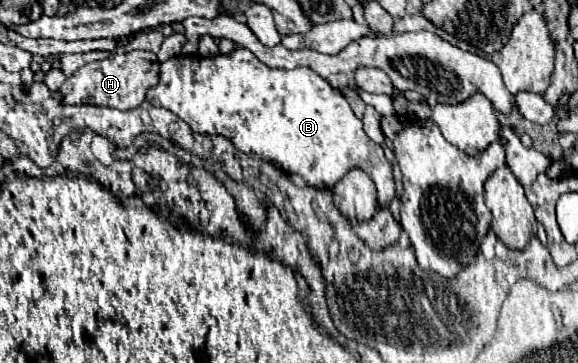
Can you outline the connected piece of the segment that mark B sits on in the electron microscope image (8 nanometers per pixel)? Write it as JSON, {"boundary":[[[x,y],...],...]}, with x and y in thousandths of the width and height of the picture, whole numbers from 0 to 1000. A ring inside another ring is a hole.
{"boundary":[[[420,129],[403,135],[396,152],[375,152],[351,168],[351,179],[348,163],[306,152],[279,174],[275,229],[254,251],[251,273],[261,289],[282,295],[313,322],[337,366],[393,377],[413,416],[438,421],[458,449],[483,460],[490,477],[521,482],[535,515],[573,521],[600,471],[621,460],[649,499],[652,532],[663,532],[663,570],[673,570],[676,548],[683,543],[680,460],[666,433],[663,405],[631,372],[628,339],[621,322],[614,322],[600,273],[535,185],[514,185],[507,196],[469,190],[448,174],[448,163]]]}

